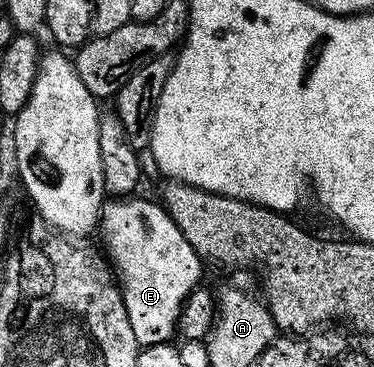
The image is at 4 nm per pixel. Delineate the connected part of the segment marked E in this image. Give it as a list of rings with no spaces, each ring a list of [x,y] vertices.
[[[111,198],[104,203],[99,213],[98,235],[103,235],[102,247],[108,261],[113,262],[114,271],[121,281],[121,291],[125,310],[129,314],[129,326],[133,326],[133,338],[140,346],[148,344],[166,344],[176,335],[179,316],[183,312],[183,303],[194,288],[200,287],[199,275],[205,269],[204,261],[185,242],[185,234],[177,230],[173,218],[162,203],[136,198]]]

